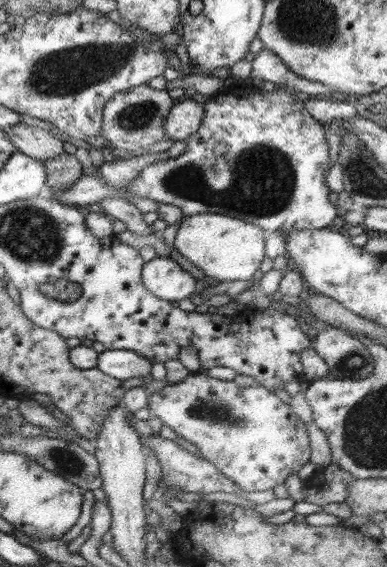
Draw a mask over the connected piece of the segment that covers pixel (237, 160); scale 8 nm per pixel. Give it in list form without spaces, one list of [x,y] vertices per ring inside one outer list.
[[[236,82],[235,85],[230,88],[223,87],[222,89],[214,90],[212,95],[206,98],[200,127],[198,128],[198,131],[195,131],[191,136],[187,137],[188,145],[185,148],[184,153],[175,158],[168,158],[168,160],[163,160],[162,162],[149,164],[126,188],[119,188],[107,184],[99,172],[98,176],[82,175],[74,183],[71,183],[71,186],[68,189],[62,190],[54,195],[47,195],[64,204],[68,204],[69,206],[89,206],[92,203],[99,203],[99,201],[111,197],[125,199],[126,197],[123,195],[123,192],[127,192],[128,194],[136,195],[138,197],[147,197],[157,203],[162,202],[175,205],[176,207],[179,207],[185,215],[196,215],[197,213],[221,213],[222,215],[237,217],[238,219],[242,219],[242,221],[257,225],[263,230],[268,229],[268,231],[273,232],[281,231],[283,233],[290,233],[292,229],[328,228],[332,221],[334,221],[334,218],[339,215],[339,210],[336,205],[328,200],[328,195],[330,195],[331,190],[326,183],[326,177],[330,167],[330,153],[326,134],[324,134],[323,124],[316,121],[316,119],[312,117],[312,114],[309,111],[306,111],[302,100],[297,100],[295,96],[292,96],[291,93],[294,94],[295,91],[294,89],[289,89],[289,87],[276,87],[276,90],[272,92],[272,94],[265,92],[258,87],[255,87],[253,91],[248,91],[247,93],[232,93],[232,88],[236,91]]]

